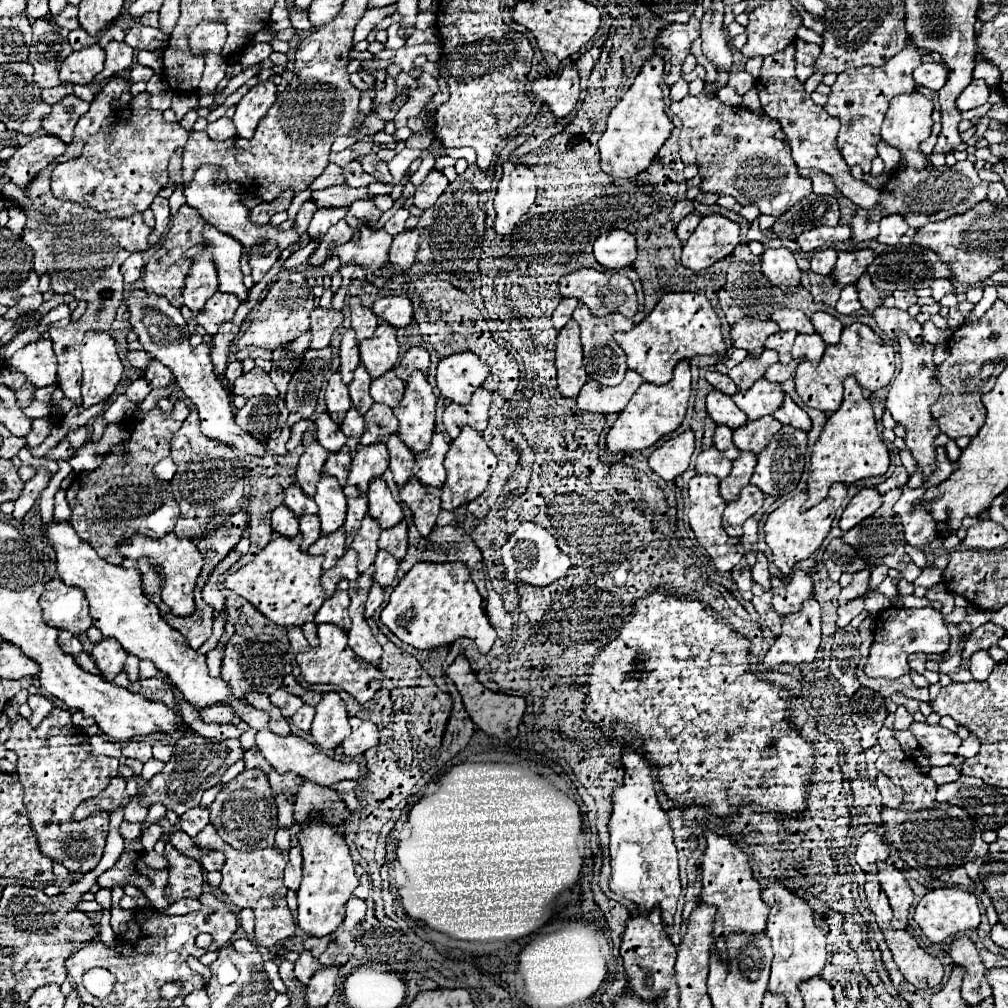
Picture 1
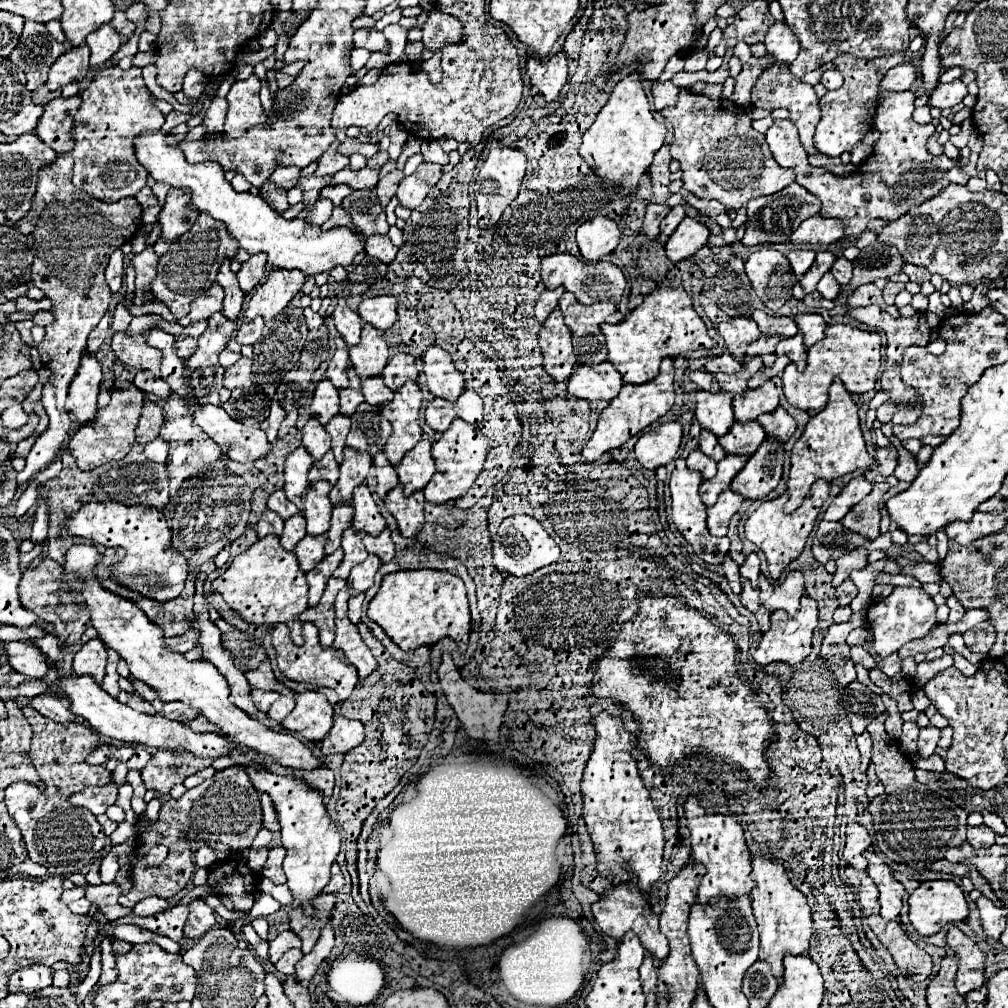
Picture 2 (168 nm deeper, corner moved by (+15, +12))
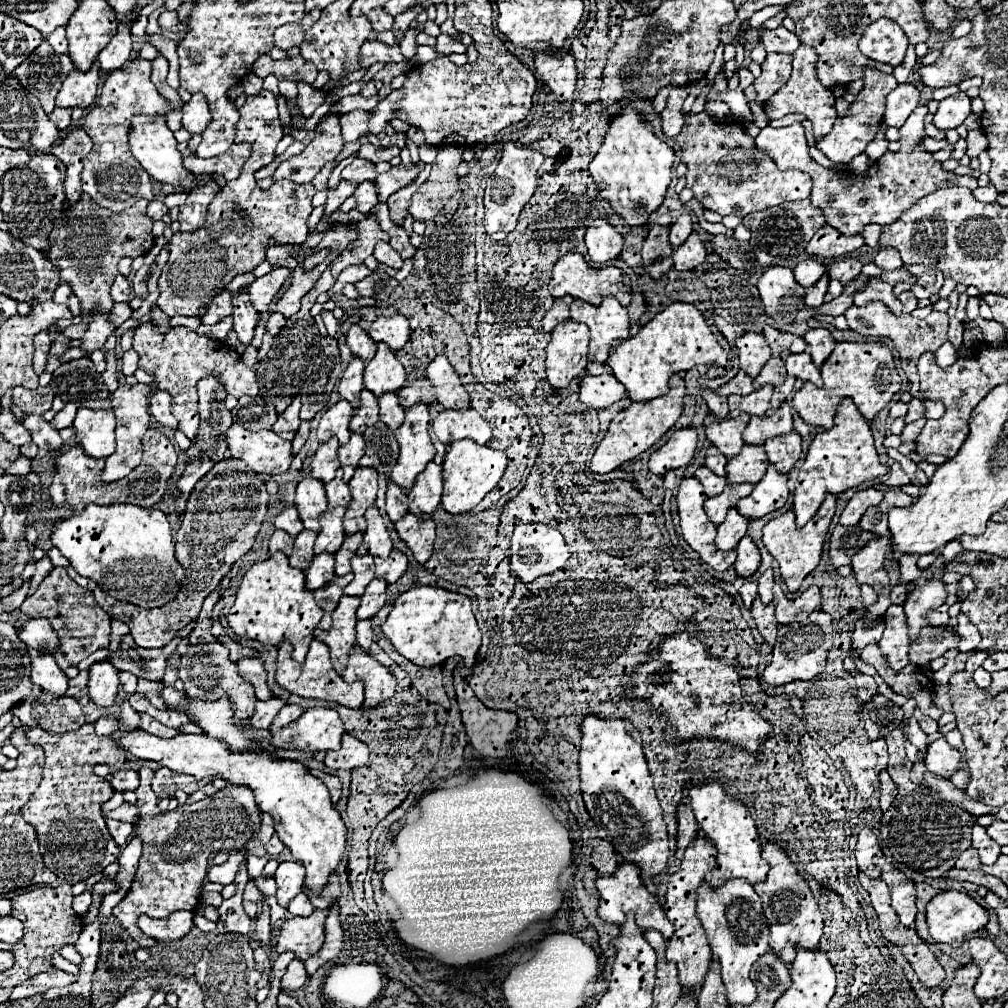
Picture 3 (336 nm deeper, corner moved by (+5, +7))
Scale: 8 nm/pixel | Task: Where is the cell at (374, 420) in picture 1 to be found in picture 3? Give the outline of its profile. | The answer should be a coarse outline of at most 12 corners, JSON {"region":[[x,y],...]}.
{"region":[[381,421],[371,425],[361,467],[391,473],[399,445]]}

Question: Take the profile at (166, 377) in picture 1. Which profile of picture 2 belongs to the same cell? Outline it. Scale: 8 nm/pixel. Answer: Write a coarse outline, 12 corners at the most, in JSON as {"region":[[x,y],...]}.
{"region":[[137,370],[139,390],[163,400],[171,396],[169,384],[149,370]]}

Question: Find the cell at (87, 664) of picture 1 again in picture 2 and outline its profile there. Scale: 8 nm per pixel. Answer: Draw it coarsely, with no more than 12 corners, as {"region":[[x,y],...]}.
{"region":[[47,634],[35,644],[51,662],[63,658],[59,638]]}

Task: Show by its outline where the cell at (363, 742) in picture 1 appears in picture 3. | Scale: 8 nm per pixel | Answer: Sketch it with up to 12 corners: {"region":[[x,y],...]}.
{"region":[[345,733],[341,749],[325,755],[325,767],[367,765],[367,745]]}

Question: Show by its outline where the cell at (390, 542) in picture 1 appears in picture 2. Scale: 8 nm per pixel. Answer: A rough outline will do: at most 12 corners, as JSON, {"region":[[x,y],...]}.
{"region":[[389,528],[379,536],[363,538],[367,552],[377,554],[381,562],[395,556]]}

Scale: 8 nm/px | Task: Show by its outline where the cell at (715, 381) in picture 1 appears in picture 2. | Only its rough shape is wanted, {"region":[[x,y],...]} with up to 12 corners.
{"region":[[693,370],[689,378],[707,392],[719,392],[715,376]]}

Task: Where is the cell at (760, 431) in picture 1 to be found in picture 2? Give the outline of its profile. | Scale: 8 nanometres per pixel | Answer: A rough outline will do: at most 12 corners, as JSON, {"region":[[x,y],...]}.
{"region":[[757,420],[735,422],[719,438],[727,454],[751,456],[765,430]]}

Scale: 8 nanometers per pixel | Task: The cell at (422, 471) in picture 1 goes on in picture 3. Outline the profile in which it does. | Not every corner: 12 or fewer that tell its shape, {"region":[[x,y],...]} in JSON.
{"region":[[431,461],[407,491],[409,513],[429,517],[441,503],[441,465]]}

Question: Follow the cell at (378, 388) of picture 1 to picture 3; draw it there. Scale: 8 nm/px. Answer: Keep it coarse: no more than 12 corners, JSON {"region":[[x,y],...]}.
{"region":[[395,393],[379,397],[379,419],[391,431],[403,423]]}

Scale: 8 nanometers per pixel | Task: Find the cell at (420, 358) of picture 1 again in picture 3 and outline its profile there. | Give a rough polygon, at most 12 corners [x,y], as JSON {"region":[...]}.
{"region":[[425,377],[399,389],[399,405],[431,405],[435,389]]}

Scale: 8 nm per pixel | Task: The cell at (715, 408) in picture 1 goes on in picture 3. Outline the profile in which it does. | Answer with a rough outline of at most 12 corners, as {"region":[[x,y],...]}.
{"region":[[705,417],[705,435],[727,459],[739,455],[749,417]]}

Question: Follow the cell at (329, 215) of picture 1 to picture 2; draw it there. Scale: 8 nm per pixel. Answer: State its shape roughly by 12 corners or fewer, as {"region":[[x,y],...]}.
{"region":[[325,186],[321,198],[331,200],[333,206],[339,206],[345,196],[351,194],[351,188]]}

